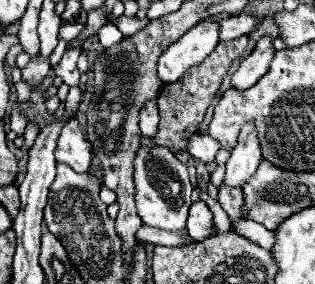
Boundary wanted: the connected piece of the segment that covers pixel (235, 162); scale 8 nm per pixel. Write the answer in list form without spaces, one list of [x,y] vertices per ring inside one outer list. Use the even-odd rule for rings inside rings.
[[[247,122],[241,128],[237,146],[233,148],[233,152],[227,160],[225,184],[239,188],[249,176],[255,174],[259,162],[261,162],[261,146],[259,146],[259,138],[257,138],[257,128],[253,126],[253,122]]]

